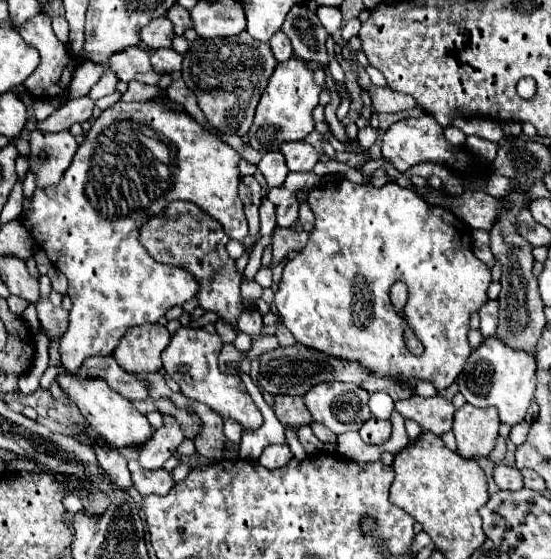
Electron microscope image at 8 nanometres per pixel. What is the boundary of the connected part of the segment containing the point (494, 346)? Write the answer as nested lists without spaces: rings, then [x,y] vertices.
[[[497,337],[485,339],[467,359],[457,377],[459,391],[467,403],[475,407],[497,407],[499,417],[507,425],[523,421],[535,393],[535,355],[529,351],[513,349]]]

